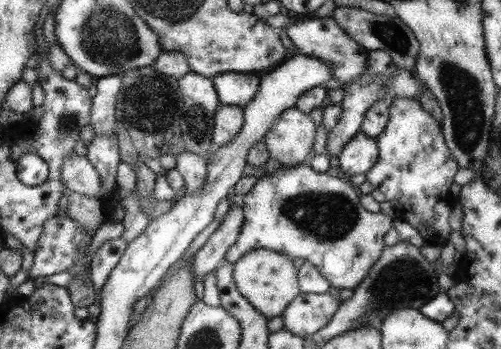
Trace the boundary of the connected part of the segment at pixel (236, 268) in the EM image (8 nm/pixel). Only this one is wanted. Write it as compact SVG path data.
M254 249L239 258L232 265L232 278L241 297L267 319L280 316L300 293L298 269L291 264L291 257L267 249Z

